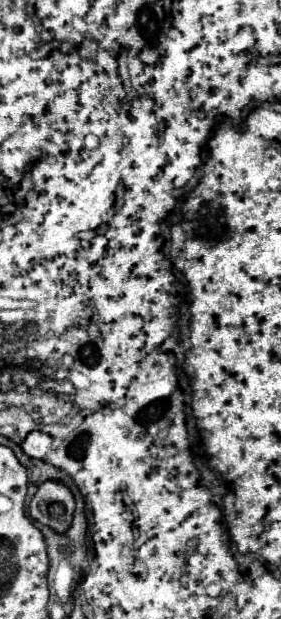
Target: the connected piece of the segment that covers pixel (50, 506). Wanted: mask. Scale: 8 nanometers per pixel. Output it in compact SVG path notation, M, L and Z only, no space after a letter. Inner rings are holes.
M51 479L41 483L35 497L29 503L29 513L43 525L63 533L71 525L75 509L75 499L63 483L53 483ZM43 505L43 507L41 507Z

